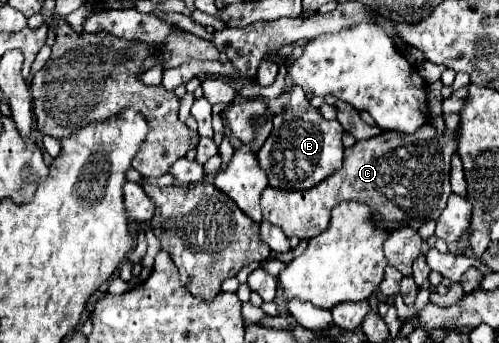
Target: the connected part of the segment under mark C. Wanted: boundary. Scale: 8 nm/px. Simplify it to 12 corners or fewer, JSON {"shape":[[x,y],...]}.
{"shape":[[380,132],[306,192],[266,188],[288,238],[342,200],[386,230],[438,220],[458,132]]}

